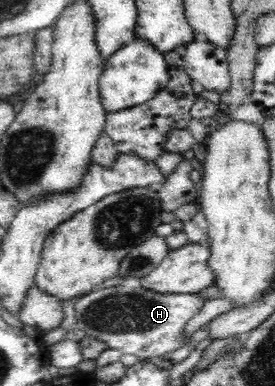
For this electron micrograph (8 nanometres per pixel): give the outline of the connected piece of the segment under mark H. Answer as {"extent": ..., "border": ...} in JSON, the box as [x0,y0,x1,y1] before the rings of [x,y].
{"extent":[75,286,205,360],"border":[[[111,286],[111,288],[96,288],[92,292],[85,294],[75,302],[76,326],[85,331],[85,334],[103,341],[108,348],[121,351],[122,354],[133,354],[139,360],[155,356],[166,357],[169,352],[175,352],[189,344],[191,337],[185,337],[185,324],[203,308],[205,298],[201,298],[197,293],[193,294],[160,294],[150,292],[142,286]]]}

